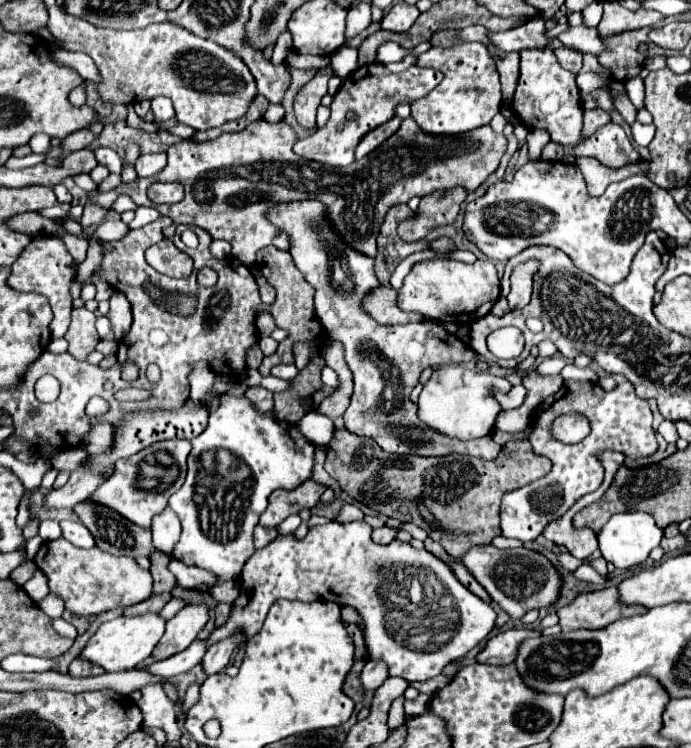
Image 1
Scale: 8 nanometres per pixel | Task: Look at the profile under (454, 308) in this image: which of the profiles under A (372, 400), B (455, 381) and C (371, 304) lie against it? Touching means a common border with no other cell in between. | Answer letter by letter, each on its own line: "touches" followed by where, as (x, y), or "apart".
A: touches (433, 320)
B: apart
C: touches (405, 310)

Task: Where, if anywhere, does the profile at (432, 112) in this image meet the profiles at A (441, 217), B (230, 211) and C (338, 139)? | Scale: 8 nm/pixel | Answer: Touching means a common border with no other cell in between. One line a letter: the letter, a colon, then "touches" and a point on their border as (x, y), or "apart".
A: apart
B: touches (444, 134)
C: touches (434, 87)

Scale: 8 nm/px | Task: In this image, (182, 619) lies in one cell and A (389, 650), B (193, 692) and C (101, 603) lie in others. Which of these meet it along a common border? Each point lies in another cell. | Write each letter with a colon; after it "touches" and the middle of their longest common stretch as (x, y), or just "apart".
A: touches (176, 652)
B: apart
C: apart

